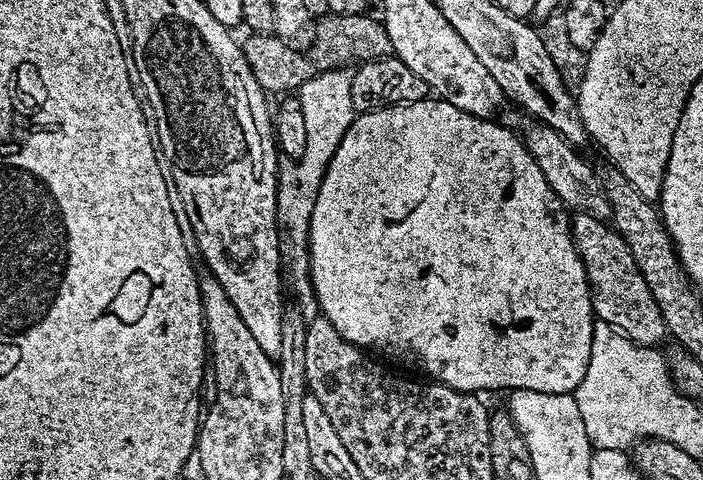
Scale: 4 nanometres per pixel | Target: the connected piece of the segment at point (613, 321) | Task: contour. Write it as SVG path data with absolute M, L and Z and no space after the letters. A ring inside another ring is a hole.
M609 226L606 240L590 244L578 259L582 262L586 284L592 293L593 313L599 319L638 345L656 346L660 339L665 339L662 310L658 310L658 302L654 302L654 294L650 294L650 286L646 286L646 278L642 278L638 262L634 262L634 254L630 254L630 246L619 232L610 234Z

